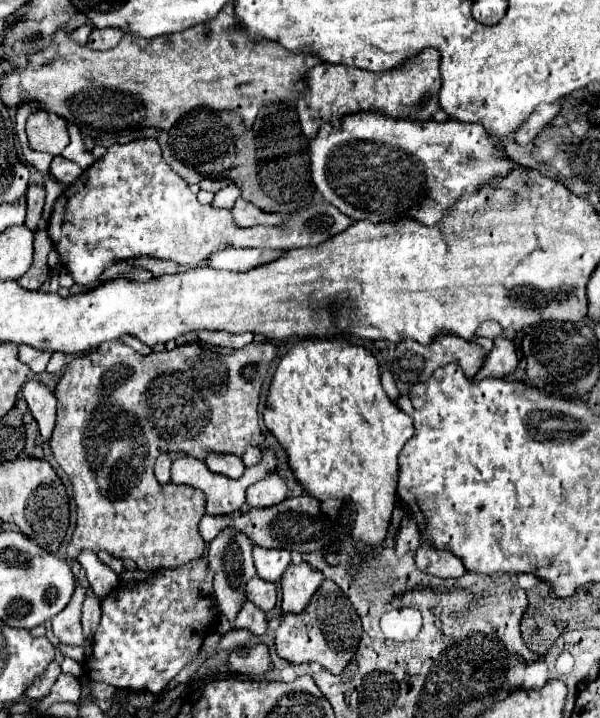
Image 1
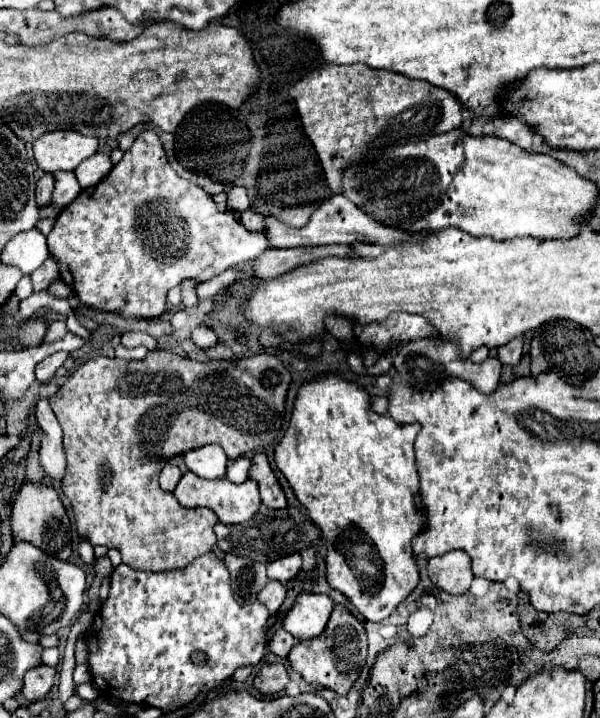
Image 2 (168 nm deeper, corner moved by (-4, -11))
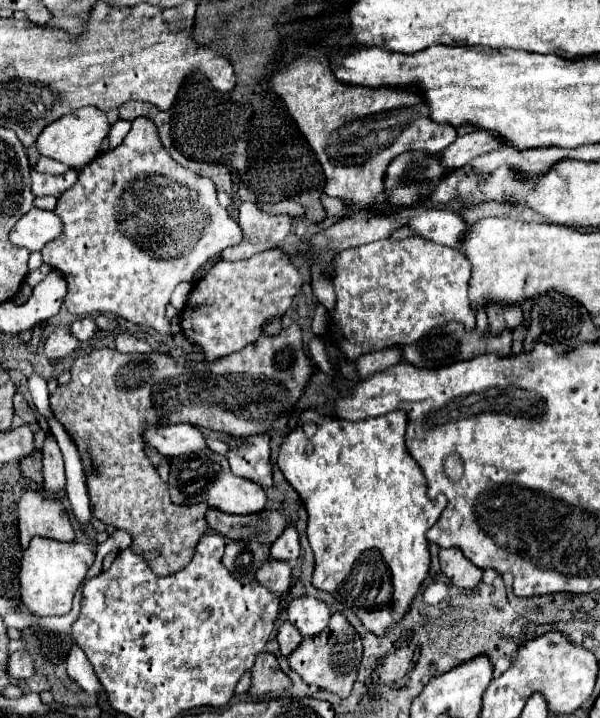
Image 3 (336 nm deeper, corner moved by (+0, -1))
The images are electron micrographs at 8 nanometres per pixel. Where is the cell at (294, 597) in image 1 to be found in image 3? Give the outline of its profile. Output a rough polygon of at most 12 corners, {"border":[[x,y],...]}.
{"border":[[302,595],[288,603],[288,619],[304,637],[324,631],[330,609]]}

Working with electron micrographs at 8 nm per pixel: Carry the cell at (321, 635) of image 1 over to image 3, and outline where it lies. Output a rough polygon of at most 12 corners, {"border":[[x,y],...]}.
{"border":[[342,613],[288,663],[308,685],[348,697],[362,659]]}

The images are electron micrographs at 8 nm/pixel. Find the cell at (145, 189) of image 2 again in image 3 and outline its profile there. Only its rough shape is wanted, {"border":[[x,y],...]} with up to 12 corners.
{"border":[[136,117],[42,249],[72,315],[170,333],[240,225]]}

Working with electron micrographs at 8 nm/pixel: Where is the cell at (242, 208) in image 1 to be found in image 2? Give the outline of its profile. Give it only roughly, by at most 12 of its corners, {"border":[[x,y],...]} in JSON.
{"border":[[334,195],[306,227],[266,217],[272,247],[408,243],[414,233],[384,227]]}

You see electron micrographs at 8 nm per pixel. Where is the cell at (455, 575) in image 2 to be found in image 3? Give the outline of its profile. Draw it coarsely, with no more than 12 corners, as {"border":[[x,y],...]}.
{"border":[[456,547],[442,549],[442,573],[460,589],[480,583],[482,569]]}

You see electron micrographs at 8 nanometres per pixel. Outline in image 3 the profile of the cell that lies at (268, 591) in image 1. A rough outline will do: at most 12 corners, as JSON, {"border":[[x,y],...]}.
{"border":[[266,561],[256,581],[280,597],[290,587],[290,565]]}

